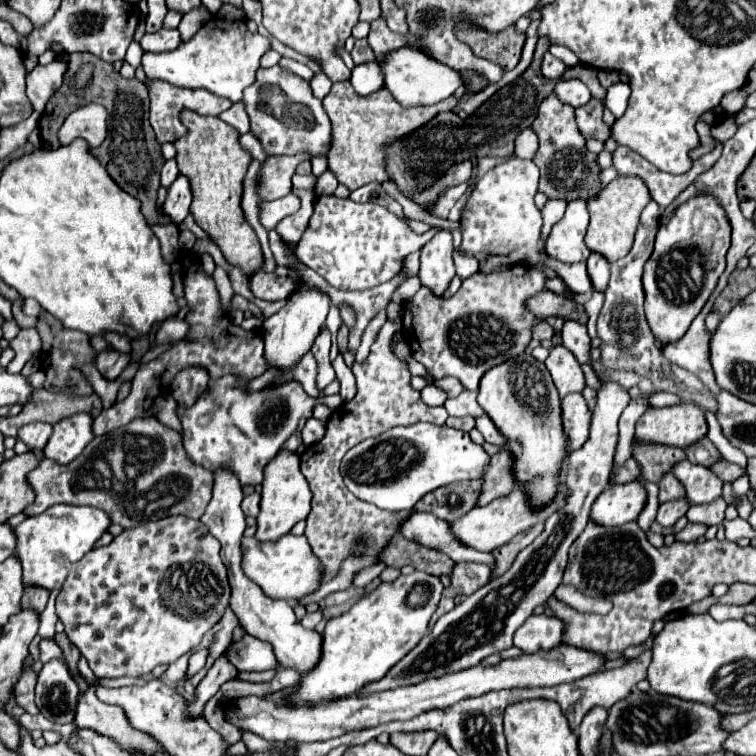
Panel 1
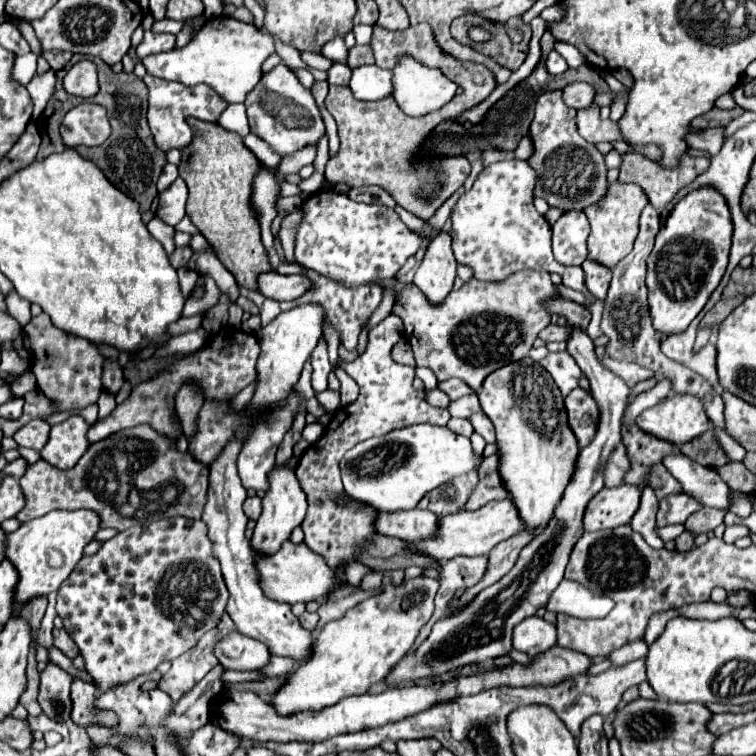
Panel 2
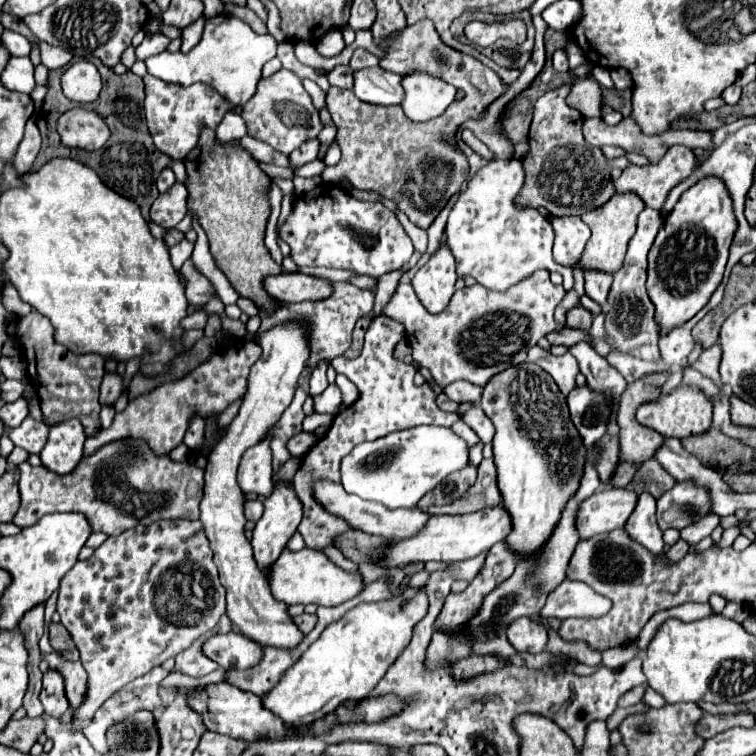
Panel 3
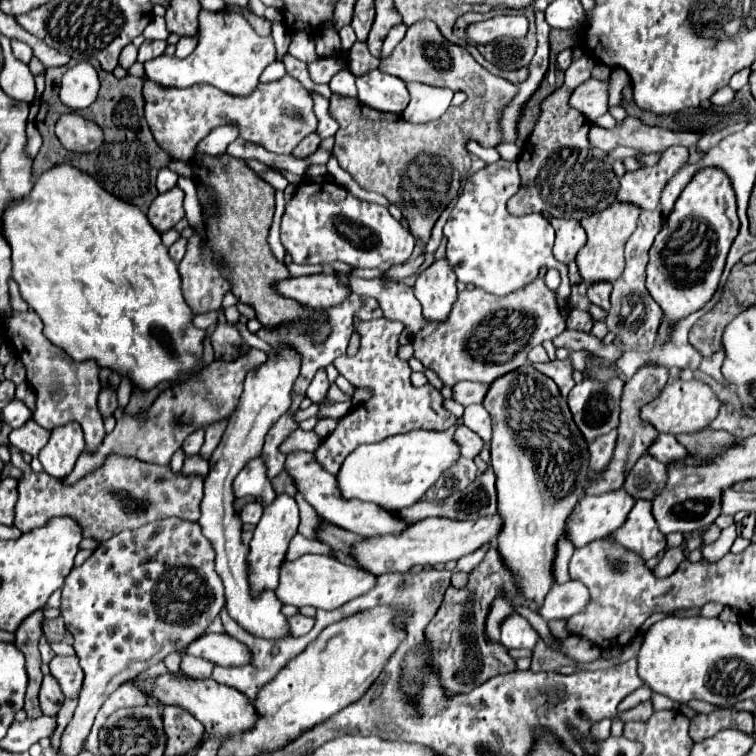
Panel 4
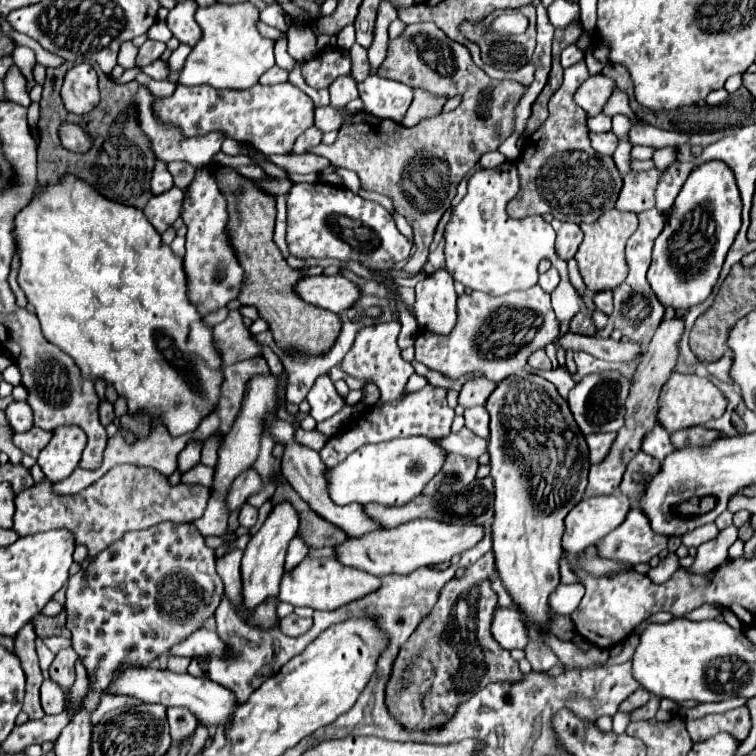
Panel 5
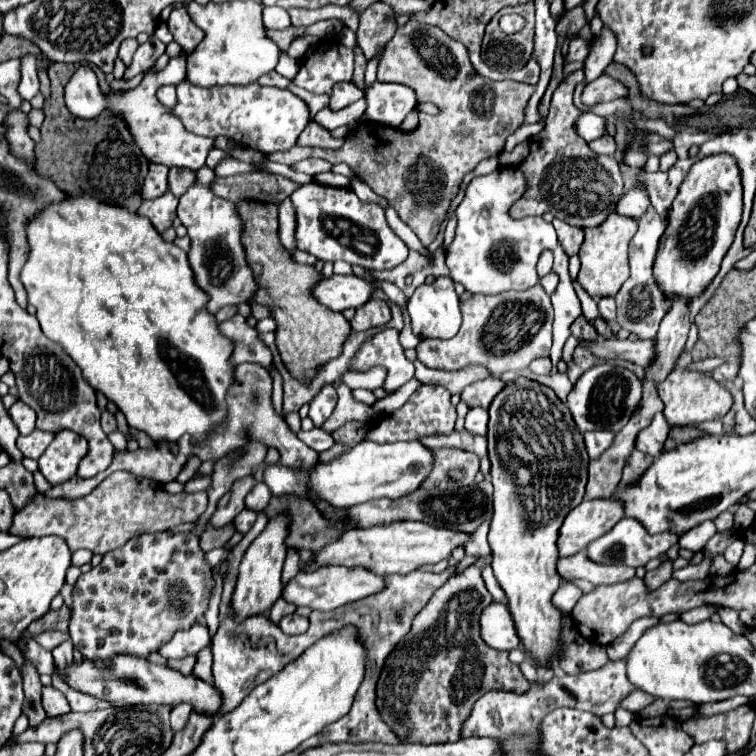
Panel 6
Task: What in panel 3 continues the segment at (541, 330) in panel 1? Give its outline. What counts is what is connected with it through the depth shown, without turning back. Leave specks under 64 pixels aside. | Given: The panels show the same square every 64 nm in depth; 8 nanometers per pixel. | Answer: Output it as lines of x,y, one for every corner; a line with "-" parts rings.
562,328
560,332
552,332
546,338
550,340
550,344
562,344
566,348
572,348
572,344
576,344
578,340
588,340
588,344
594,344
594,338
590,334
572,328

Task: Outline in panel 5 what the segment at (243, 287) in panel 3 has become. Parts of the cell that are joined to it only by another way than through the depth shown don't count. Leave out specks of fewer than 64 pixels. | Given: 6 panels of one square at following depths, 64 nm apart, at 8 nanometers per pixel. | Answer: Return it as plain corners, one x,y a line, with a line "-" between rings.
210,166
210,170
212,170
212,176
216,176
218,186
222,188
222,194
228,198
230,240
232,240
232,246
236,248
242,268
246,270
244,290
240,292
238,300
244,306
258,308
260,316
268,320
274,340
280,348
296,350
298,354
308,354
308,356
328,352
328,348
332,348
332,344
336,342
336,336
340,334
340,318
334,312
328,312
324,308
304,302
294,292
294,286
302,280
302,274
296,268
290,268
286,264
286,258
282,256
282,252
272,240
274,222
276,222
274,196
246,182
244,176
240,176
230,168

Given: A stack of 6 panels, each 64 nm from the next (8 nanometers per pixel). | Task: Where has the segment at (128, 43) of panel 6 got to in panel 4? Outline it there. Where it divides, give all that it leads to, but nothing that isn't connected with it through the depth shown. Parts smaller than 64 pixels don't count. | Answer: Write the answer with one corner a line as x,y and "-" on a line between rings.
128,44
128,46
120,52
120,62
118,62
118,64
128,70
128,68
136,62
136,54
138,54
138,48
136,48
134,44

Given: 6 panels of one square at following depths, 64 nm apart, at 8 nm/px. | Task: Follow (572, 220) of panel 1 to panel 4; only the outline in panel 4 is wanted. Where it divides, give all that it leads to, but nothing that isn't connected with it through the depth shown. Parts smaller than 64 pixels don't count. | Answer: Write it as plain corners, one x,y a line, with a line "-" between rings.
554,218
550,222
556,230
556,242
554,242
554,256
556,260
570,264
578,250
586,244
586,232
576,220
564,220
564,218

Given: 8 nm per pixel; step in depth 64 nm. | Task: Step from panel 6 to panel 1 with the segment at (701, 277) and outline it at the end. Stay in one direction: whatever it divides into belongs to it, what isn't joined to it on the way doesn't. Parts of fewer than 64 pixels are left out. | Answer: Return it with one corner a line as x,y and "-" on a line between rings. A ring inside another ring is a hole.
708,194
688,198
684,204
680,204
674,210
672,218
660,226
656,234
654,252
646,262
644,278
642,278
644,292
646,292
646,302
644,302
646,318
660,344
680,340
680,336
686,334
688,326
698,316
698,312
710,298
712,290
716,288
718,278
726,270
728,248
730,248
728,216
720,206
720,202
-
694,246
696,246
696,252
700,252
702,256
702,268
704,268
702,284
694,284
682,256
682,254
694,252

